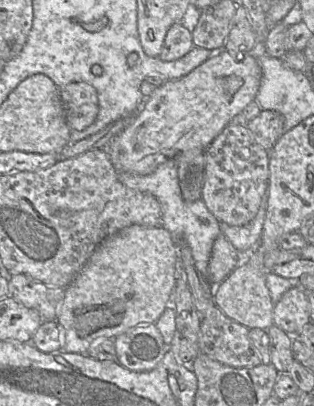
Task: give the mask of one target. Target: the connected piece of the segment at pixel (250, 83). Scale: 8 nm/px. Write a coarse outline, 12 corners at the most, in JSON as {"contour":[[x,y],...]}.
{"contour":[[220,50],[157,86],[106,152],[149,175],[206,150],[256,99],[261,67]]}

